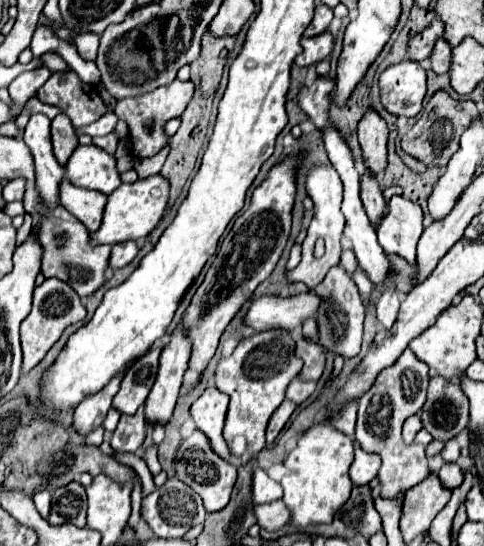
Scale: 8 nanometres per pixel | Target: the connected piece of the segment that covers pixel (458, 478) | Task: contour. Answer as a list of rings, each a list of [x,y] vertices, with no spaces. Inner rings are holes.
[[[444,464],[440,468],[440,482],[444,482],[444,486],[448,486],[448,490],[454,490],[462,484],[462,472],[458,464]]]

